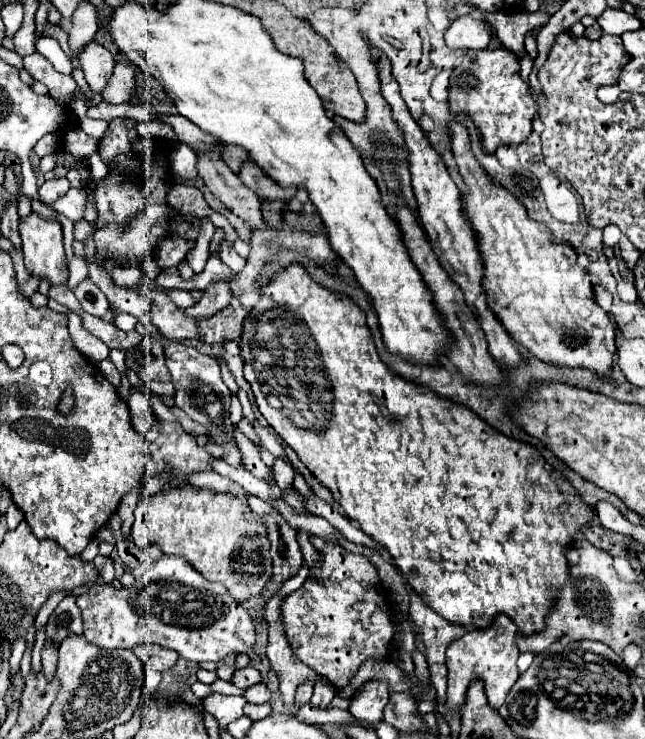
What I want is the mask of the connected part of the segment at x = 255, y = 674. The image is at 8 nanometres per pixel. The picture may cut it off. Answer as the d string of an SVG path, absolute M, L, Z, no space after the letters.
M244 667L244 669L238 669L232 677L232 683L240 689L248 689L250 685L256 685L262 681L262 675L256 667Z

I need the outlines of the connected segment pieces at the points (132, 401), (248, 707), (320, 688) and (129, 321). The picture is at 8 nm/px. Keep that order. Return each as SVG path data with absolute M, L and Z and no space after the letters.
M130 389L130 397L126 399L128 407L130 407L130 415L132 415L132 425L136 427L138 433L146 435L154 423L154 411L152 411L152 403L146 395L142 395L136 389Z
M246 703L246 705L244 705L244 715L246 715L246 717L250 717L252 721L264 719L268 713L272 713L270 703L262 703L262 705L252 705L252 703Z
M320 679L314 683L314 695L310 699L310 703L314 707L320 707L320 709L326 709L326 705L334 699L336 695L336 689L332 683L328 683L328 679Z
M112 309L112 313L114 313L114 325L116 325L118 329L122 329L122 331L130 331L130 329L134 329L136 323L138 323L132 315L126 315L126 313L114 311L114 309Z

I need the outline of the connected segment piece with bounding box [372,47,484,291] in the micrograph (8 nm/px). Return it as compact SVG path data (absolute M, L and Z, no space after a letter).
M372 47L372 59L376 59L376 65L378 65L382 97L388 101L388 105L392 109L392 119L398 123L398 127L400 127L400 131L404 135L408 153L410 153L408 163L410 163L414 195L416 195L416 201L418 201L418 217L420 217L420 223L422 223L422 227L424 227L424 231L428 235L428 241L430 241L434 253L438 255L438 261L442 263L444 269L448 269L448 273L452 275L452 279L456 281L456 285L460 289L482 291L484 267L480 263L480 251L478 251L476 235L472 233L472 227L468 225L468 221L466 221L466 217L462 213L460 191L454 185L442 157L434 151L428 137L418 127L418 123L412 119L404 99L400 97L398 83L394 81L392 73L390 73L388 59L384 59L384 55L380 55L380 51L376 51L376 47Z

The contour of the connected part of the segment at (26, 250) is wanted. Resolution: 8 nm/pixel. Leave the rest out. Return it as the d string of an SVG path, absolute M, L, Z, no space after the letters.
M32 211L28 217L20 217L20 237L24 263L32 275L38 275L40 279L46 277L52 285L62 285L68 281L68 267L62 245L62 227L56 219L46 219Z

